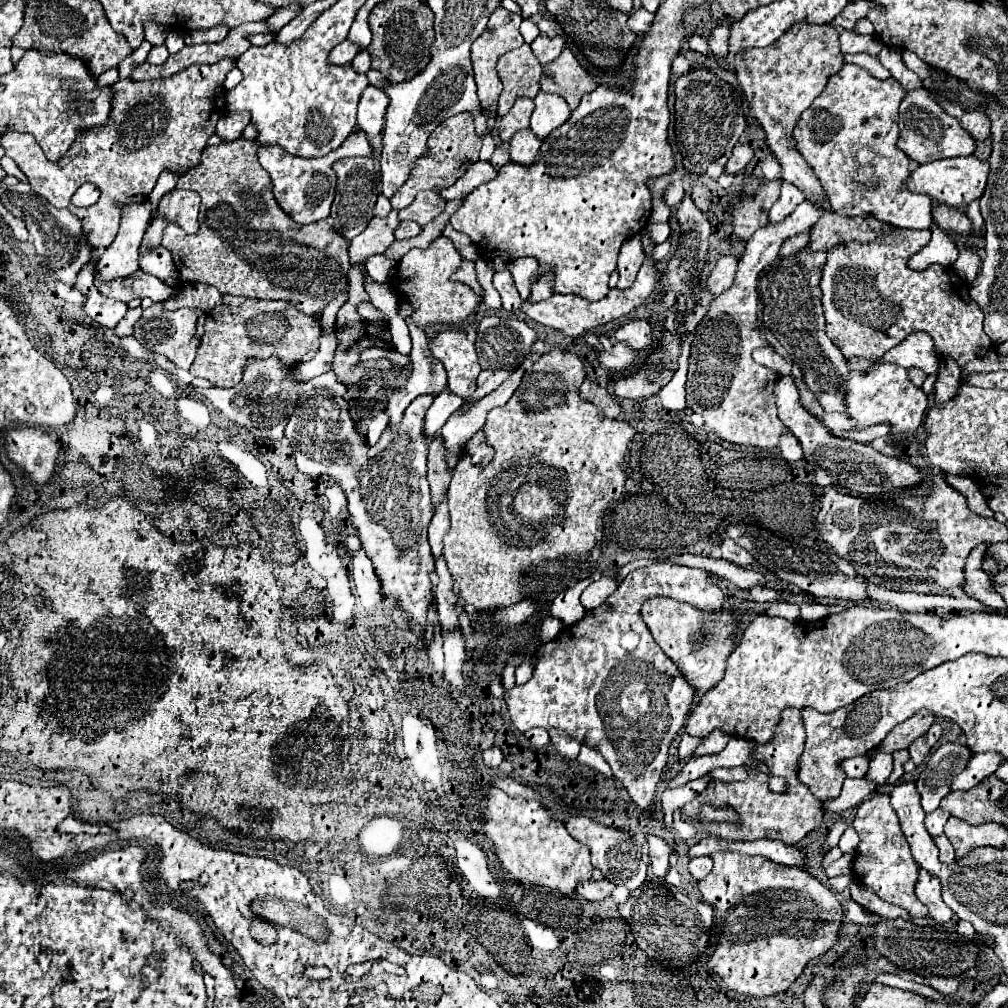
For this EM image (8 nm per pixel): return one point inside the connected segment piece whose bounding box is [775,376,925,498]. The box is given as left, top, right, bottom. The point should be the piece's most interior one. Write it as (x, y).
(858, 469)

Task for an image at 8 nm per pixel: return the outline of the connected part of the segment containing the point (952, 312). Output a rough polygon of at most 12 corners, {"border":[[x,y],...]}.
{"border":[[931,230],[827,252],[827,336],[883,358],[927,332],[959,366],[989,348],[945,266],[909,270]]}

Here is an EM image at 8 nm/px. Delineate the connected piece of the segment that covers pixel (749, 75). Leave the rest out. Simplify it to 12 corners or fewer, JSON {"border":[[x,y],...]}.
{"border":[[795,24],[735,60],[783,180],[831,210],[791,132],[839,72],[839,30]]}

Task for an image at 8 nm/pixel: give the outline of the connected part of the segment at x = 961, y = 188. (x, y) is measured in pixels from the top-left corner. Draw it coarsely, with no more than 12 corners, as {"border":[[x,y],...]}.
{"border":[[971,154],[919,166],[907,188],[959,208],[981,198],[989,162]]}

